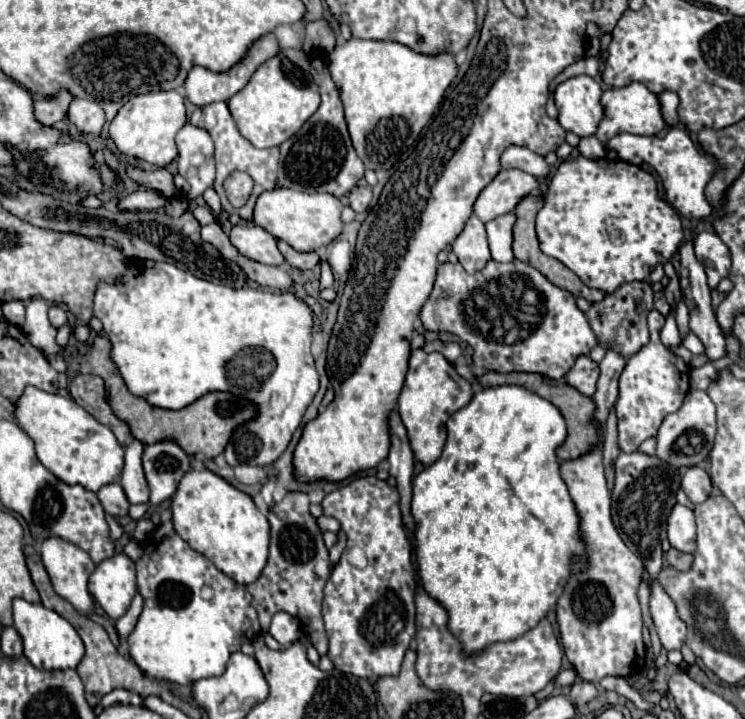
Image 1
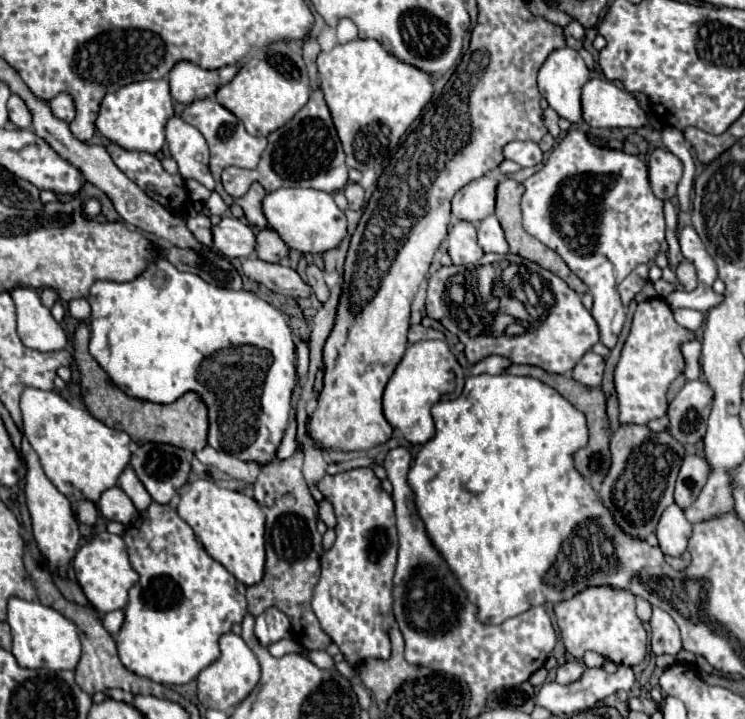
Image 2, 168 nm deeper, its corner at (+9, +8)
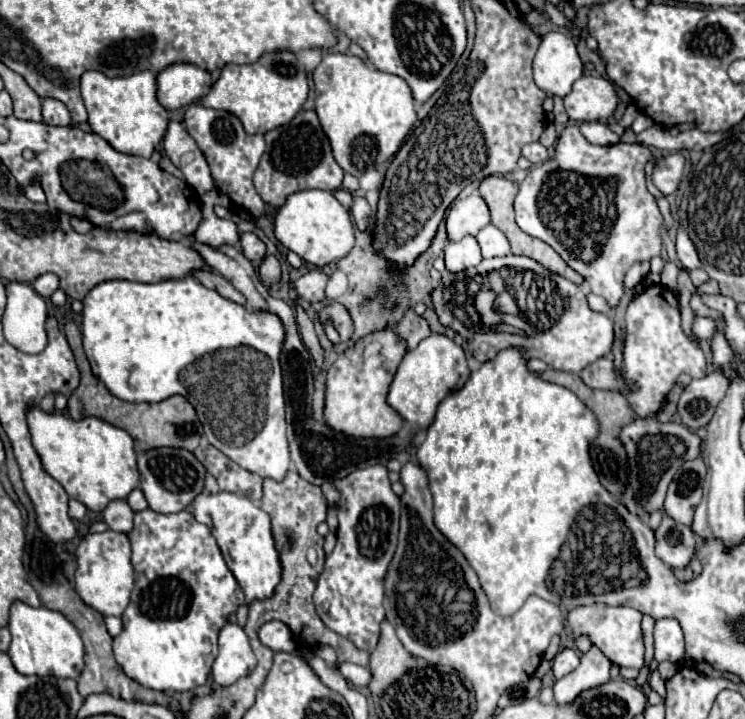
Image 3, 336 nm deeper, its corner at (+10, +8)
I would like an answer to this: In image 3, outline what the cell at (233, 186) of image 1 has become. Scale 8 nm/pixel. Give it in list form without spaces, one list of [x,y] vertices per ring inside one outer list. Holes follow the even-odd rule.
[[[301,110],[289,124],[267,132],[265,142],[267,142],[267,150],[255,170],[253,182],[257,192],[267,204],[281,206],[281,202],[285,202],[285,198],[297,190],[319,188],[319,190],[335,192],[341,188],[343,170],[331,154],[329,140],[321,130],[315,110],[307,110],[307,112]]]

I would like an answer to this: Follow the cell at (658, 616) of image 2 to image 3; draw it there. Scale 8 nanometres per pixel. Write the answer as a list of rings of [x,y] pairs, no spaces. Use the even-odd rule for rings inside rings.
[[[665,618],[655,622],[655,660],[663,662],[681,662],[685,658],[685,642],[683,642],[683,632],[677,620]]]

